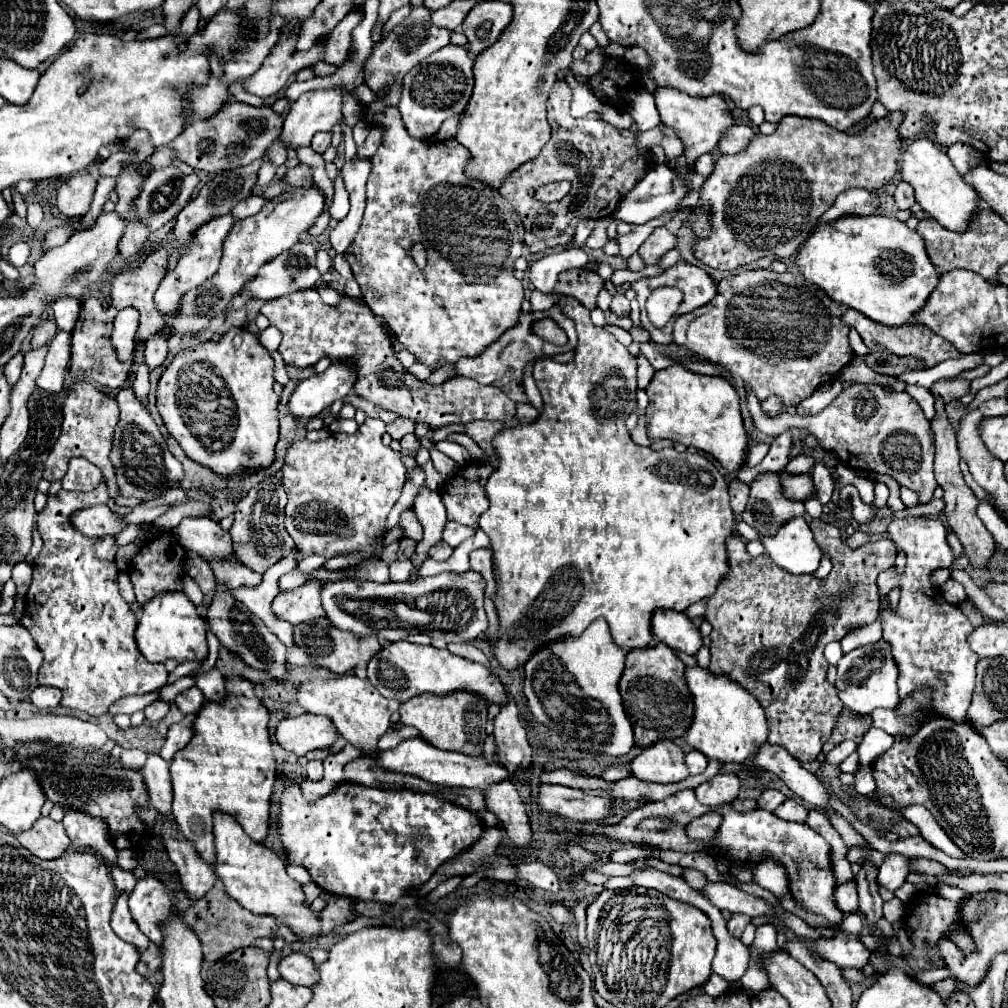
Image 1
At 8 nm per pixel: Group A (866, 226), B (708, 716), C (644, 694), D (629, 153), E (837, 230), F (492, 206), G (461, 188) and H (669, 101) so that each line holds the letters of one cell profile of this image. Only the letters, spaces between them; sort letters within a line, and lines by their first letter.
A E
B
C
D
F G
H

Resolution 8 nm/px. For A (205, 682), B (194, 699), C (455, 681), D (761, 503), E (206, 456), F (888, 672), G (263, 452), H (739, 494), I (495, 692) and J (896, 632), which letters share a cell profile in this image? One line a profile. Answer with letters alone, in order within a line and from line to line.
A
B
C I
D
E G
F
H
J

